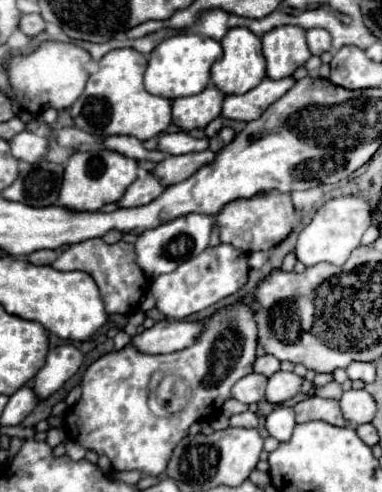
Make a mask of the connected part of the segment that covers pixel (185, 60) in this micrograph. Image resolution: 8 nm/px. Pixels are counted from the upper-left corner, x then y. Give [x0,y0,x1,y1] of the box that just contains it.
[144,34,222,100]

